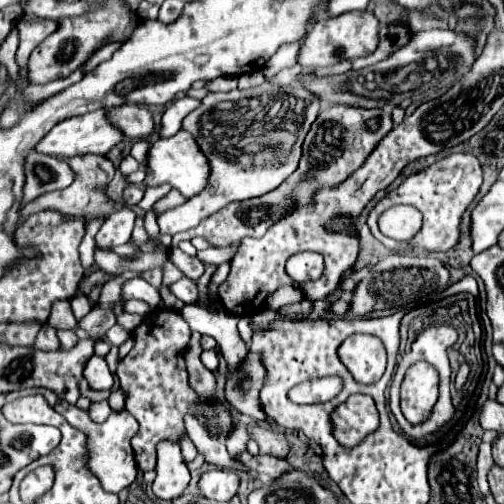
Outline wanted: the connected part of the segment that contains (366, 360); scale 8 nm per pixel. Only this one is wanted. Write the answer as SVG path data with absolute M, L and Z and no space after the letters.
M356 333L340 345L340 361L358 383L376 383L386 369L386 349L380 339Z

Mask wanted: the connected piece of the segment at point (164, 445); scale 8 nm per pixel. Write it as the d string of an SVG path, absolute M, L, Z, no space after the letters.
M172 441L158 443L158 465L156 465L156 479L154 479L154 495L166 501L176 499L182 495L190 481L190 471L186 461L182 459L180 445Z

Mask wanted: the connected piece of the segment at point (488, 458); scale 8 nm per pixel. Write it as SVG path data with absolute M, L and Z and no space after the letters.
M482 443L480 451L478 451L478 461L476 461L476 467L478 467L478 485L480 485L482 493L490 493L486 475L490 471L492 463L494 463L494 459L492 459L492 445L490 443Z

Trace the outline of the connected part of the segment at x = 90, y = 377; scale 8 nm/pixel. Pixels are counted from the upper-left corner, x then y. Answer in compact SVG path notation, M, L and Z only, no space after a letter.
M94 355L90 359L90 363L86 364L84 368L84 377L90 383L92 389L112 389L112 373L108 371L108 363L104 357Z

